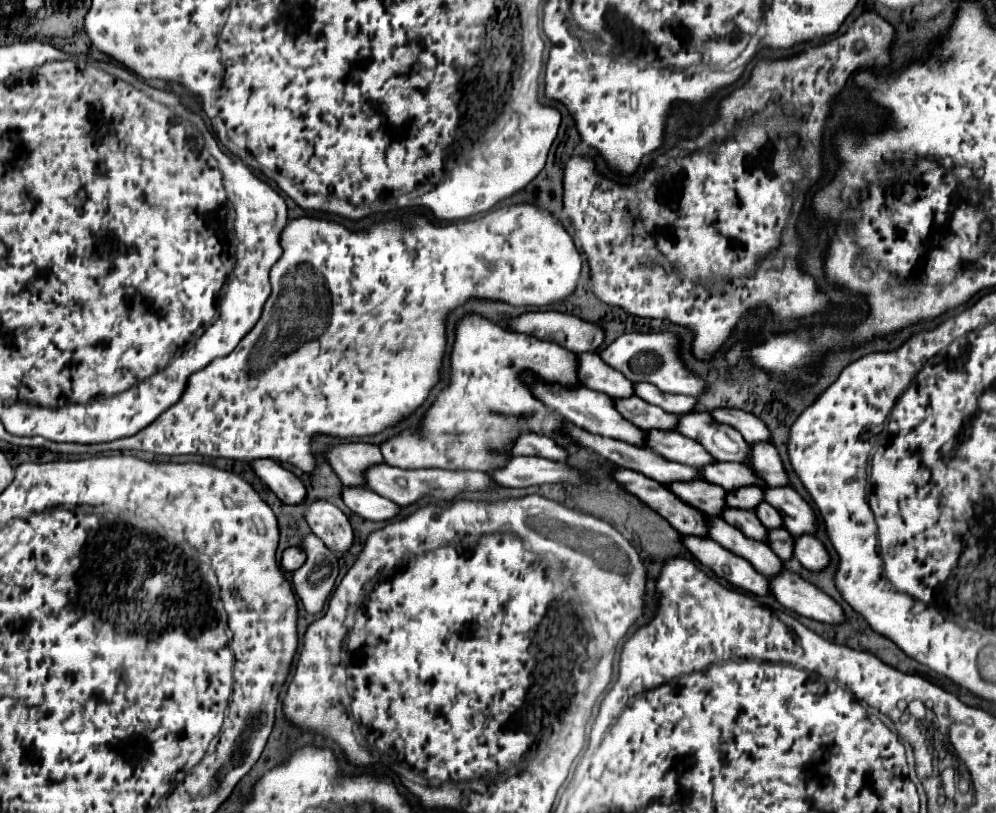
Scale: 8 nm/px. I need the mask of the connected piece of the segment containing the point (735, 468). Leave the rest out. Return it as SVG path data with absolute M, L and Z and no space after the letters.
M716 462L710 466L700 468L700 472L704 474L704 478L712 484L718 484L722 488L744 488L744 484L756 484L760 488L768 488L768 484L764 484L764 480L756 480L756 476L752 476L752 468L748 468L746 464L736 464L736 462Z

